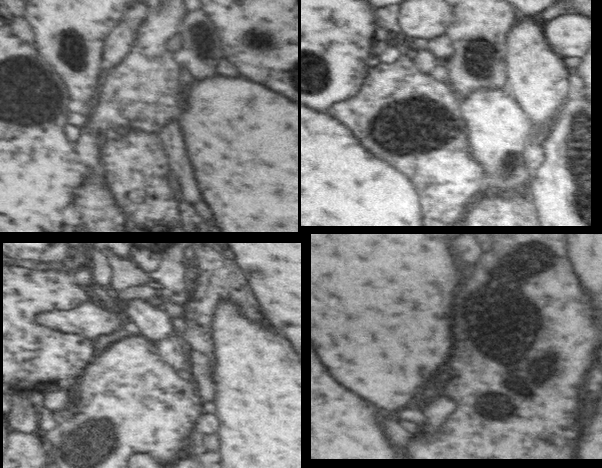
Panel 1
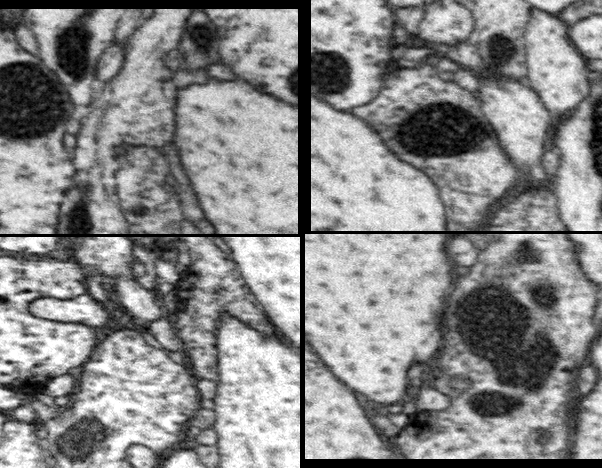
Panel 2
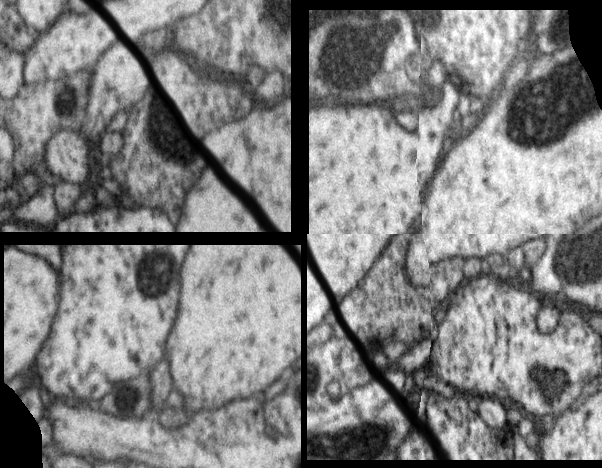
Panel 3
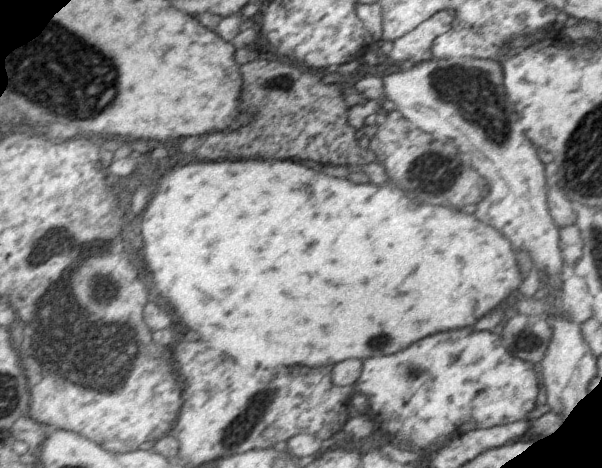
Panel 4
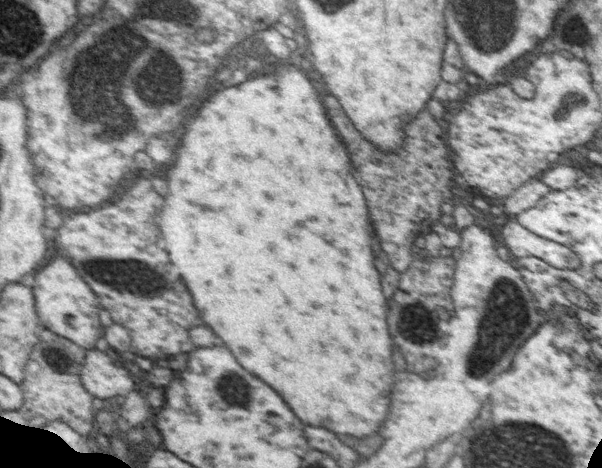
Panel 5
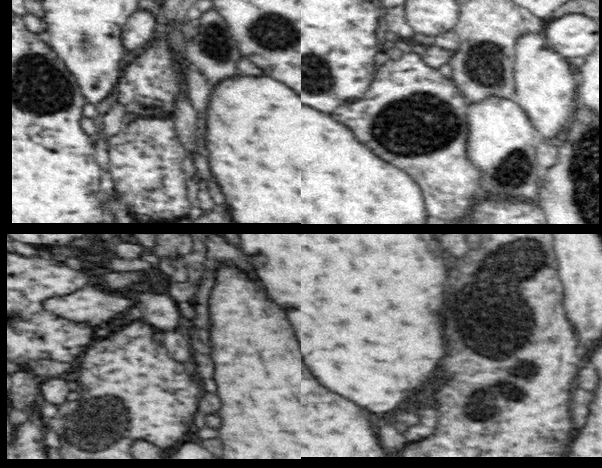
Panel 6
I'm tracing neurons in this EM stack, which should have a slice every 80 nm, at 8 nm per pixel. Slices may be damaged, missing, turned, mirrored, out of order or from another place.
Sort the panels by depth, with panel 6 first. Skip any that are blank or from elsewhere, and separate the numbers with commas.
6, 1, 2, 3, 5, 4

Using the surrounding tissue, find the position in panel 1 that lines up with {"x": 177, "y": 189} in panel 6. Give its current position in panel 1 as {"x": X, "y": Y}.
{"x": 163, "y": 198}

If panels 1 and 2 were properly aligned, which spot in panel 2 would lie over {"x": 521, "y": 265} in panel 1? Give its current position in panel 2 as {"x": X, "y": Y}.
{"x": 514, "y": 264}

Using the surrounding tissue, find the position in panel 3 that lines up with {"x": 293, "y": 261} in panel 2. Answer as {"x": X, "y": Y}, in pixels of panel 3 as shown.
{"x": 320, "y": 244}

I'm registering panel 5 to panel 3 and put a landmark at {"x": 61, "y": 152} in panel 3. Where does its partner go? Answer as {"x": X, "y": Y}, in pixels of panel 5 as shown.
{"x": 98, "y": 384}

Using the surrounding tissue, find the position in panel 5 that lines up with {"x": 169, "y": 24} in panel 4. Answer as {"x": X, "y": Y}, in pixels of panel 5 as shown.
{"x": 424, "y": 19}

